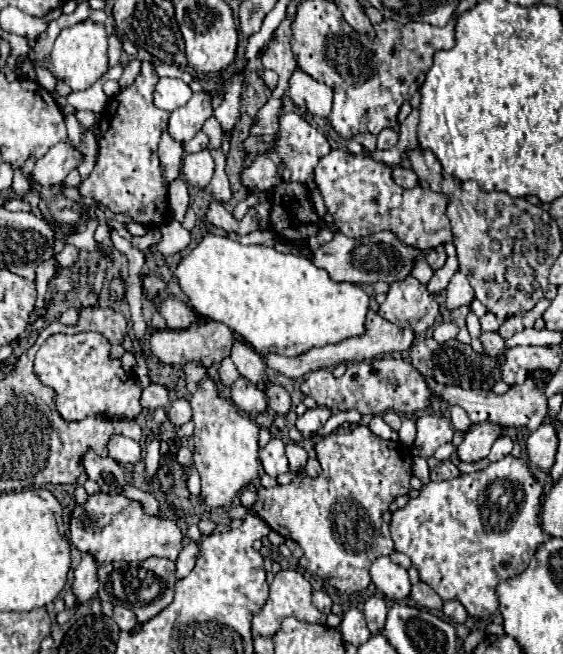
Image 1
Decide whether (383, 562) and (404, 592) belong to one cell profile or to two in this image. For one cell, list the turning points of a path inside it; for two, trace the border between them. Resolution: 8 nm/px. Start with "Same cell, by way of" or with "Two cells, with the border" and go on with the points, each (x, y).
Same cell, by way of (404, 586)

